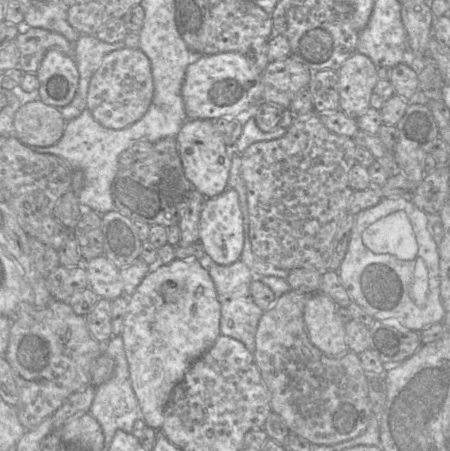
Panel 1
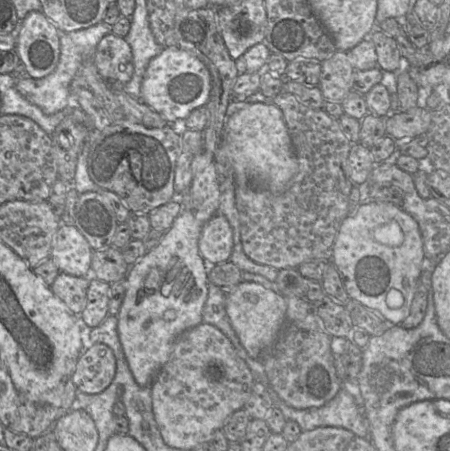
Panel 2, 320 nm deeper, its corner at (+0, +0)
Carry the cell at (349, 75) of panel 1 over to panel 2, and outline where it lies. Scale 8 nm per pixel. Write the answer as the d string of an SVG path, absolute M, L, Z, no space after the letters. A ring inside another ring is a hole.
M336 51L331 57L329 57L327 60L321 62L321 75L320 75L320 83L319 83L319 89L322 92L323 98L326 101L332 101L332 102L337 102L337 103L342 103L344 98L347 96L349 92L352 91L352 76L354 71L360 71L360 70L355 70L347 57L347 53L343 51Z

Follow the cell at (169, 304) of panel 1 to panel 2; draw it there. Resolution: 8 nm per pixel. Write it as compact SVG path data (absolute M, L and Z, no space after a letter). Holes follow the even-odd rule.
M205 150L199 152L192 162L193 180L189 188L189 201L175 218L165 236L146 255L130 266L126 275L126 292L117 314L118 336L129 369L141 387L150 387L155 375L169 359L177 338L190 328L203 322L202 310L208 296L208 276L205 259L198 247L204 224L218 212L220 185L217 177L214 154Z

